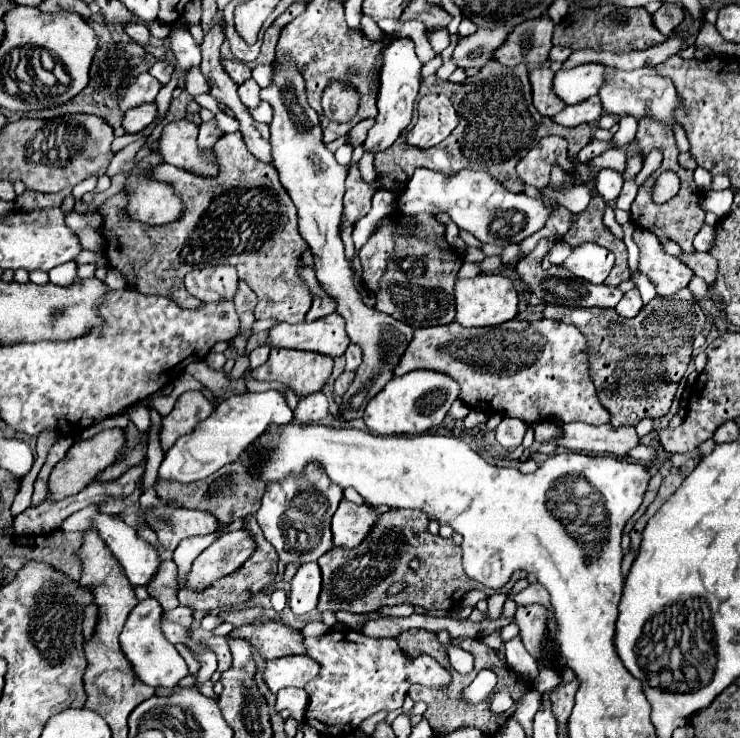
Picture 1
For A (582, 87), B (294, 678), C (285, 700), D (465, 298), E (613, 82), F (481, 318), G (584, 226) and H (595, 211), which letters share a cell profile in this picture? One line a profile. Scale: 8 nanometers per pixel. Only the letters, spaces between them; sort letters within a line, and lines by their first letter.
A
B
C
D F
E
G H

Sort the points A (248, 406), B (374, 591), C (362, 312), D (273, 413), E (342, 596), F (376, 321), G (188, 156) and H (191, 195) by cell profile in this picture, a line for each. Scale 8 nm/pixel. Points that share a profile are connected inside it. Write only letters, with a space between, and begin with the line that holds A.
A D
B E
C F
G
H

